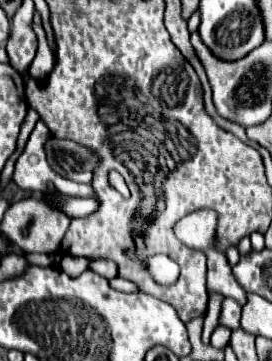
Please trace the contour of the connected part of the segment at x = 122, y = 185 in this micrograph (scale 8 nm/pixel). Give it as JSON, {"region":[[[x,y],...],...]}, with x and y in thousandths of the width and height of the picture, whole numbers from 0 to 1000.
{"region":[[[408,474],[401,479],[401,507],[408,507],[408,518],[423,518],[460,551],[474,546],[474,524],[467,524],[467,507],[460,507],[460,496],[430,479],[430,474]]]}

